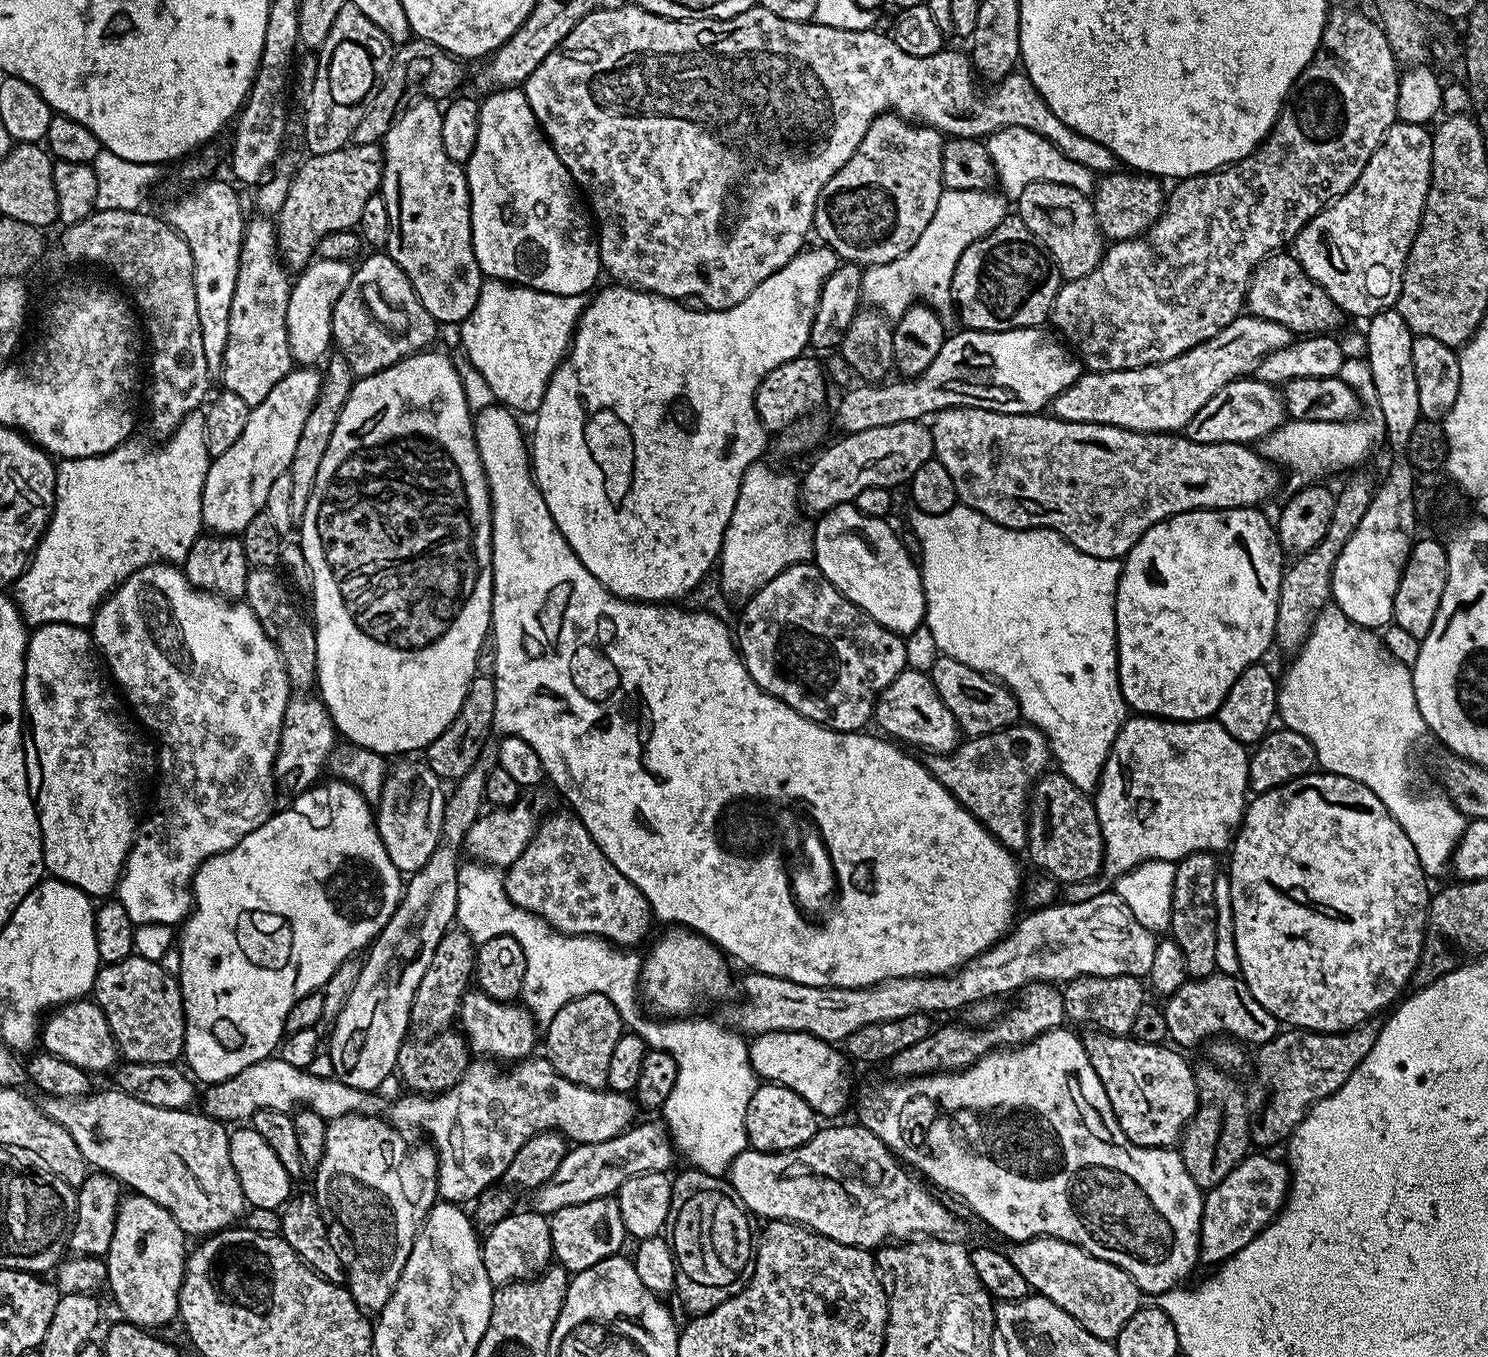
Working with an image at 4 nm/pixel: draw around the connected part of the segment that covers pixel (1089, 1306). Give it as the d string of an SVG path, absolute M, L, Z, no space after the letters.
M1053 1236L1013 1243L1007 1249L1008 1257L1026 1279L1029 1289L1044 1296L1065 1310L1083 1328L1095 1337L1113 1341L1122 1326L1142 1306L1142 1293L1132 1276L1118 1265L1094 1258L1084 1248Z

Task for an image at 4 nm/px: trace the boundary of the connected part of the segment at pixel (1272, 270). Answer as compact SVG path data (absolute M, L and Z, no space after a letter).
M1273 254L1267 260L1263 260L1259 266L1252 272L1252 281L1248 284L1248 298L1246 308L1253 316L1261 316L1270 322L1278 322L1282 326L1286 326L1294 334L1332 334L1337 330L1343 320L1346 320L1346 314L1336 305L1330 298L1330 294L1326 294L1326 290L1322 286L1318 286L1318 282L1314 282L1306 274L1306 270L1302 270L1302 266L1297 262L1295 255L1280 256L1284 254Z

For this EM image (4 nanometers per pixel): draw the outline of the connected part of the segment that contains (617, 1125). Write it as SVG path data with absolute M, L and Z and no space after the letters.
M547 1058L536 1059L513 1063L509 1072L499 1072L496 1069L499 1067L492 1062L472 1062L450 1091L432 1095L404 1094L401 1100L389 1106L387 1119L393 1129L421 1128L432 1139L429 1140L431 1147L436 1150L436 1191L441 1201L457 1206L463 1205L463 1200L475 1201L503 1177L510 1162L514 1162L514 1154L518 1154L536 1132L562 1132L569 1142L578 1145L606 1142L606 1138L614 1138L632 1127L638 1108L631 1095L578 1086L562 1078Z

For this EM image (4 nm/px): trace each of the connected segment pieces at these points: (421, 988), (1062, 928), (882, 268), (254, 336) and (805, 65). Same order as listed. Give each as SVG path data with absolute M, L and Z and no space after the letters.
M449 930L438 942L434 950L434 958L430 958L430 966L426 966L426 974L422 974L422 982L418 982L418 994L414 994L412 1003L411 1031L421 1032L424 1038L437 1036L445 1031L448 1024L457 1019L460 1000L469 991L476 971L476 949L472 944L473 937L463 930Z
M1101 890L1094 898L1083 900L1077 904L1071 902L1053 902L1039 910L1029 911L1029 916L1021 915L1015 921L1014 927L1009 931L1008 935L997 940L991 948L987 948L982 954L969 962L963 964L961 968L956 969L951 974L943 976L903 976L897 980L883 980L880 984L871 984L869 988L819 988L818 986L802 986L790 982L786 978L774 978L767 976L761 972L752 972L744 980L744 992L748 997L741 1002L736 1008L736 1024L735 1027L741 1033L747 1034L749 1037L755 1038L766 1034L767 1032L805 1032L811 1036L817 1036L829 1042L842 1042L850 1034L854 1034L854 1030L858 1030L862 1026L870 1026L878 1022L888 1022L894 1018L906 1018L906 1014L918 1014L919 1012L927 1012L929 1014L937 1014L936 1012L956 1012L967 1009L973 1004L977 1004L980 1000L989 998L1001 998L1007 992L1012 994L1019 993L1020 989L1025 988L1027 984L1034 984L1040 981L1044 982L1067 982L1076 980L1080 976L1134 976L1137 978L1147 977L1150 966L1154 962L1154 950L1156 949L1157 937L1150 931L1146 930L1146 926L1142 926L1142 922L1138 922L1138 918L1134 918L1134 914L1130 914L1130 906L1126 906L1126 902L1122 902L1122 898L1116 895L1112 890Z
M975 188L974 190L947 189L938 198L938 210L934 210L934 218L922 230L922 238L910 246L910 250L904 256L899 256L889 264L869 264L863 269L864 277L860 287L863 299L873 309L884 313L889 318L901 316L909 306L917 302L923 302L928 307L940 313L941 317L951 317L954 312L952 303L952 279L954 278L954 266L958 266L958 258L974 242L982 240L998 222L1002 222L1010 215L1010 204L999 191Z
M260 214L256 218L249 219L244 226L238 286L234 286L234 302L230 302L230 338L226 338L222 373L223 387L238 394L249 410L265 400L266 394L294 367L290 338L286 334L286 306L293 281L276 247L275 223L267 215Z
M628 2L621 8L603 8L597 7L590 14L586 14L586 18L582 18L582 22L578 22L570 34L566 34L566 38L562 38L562 42L550 54L546 54L546 58L542 58L542 66L538 66L538 70L534 70L534 74L530 74L530 78L525 80L522 85L522 91L526 94L526 102L530 102L530 110L534 110L534 118L541 132L548 137L552 144L552 149L558 154L558 158L566 166L566 170L572 175L575 187L588 195L588 200L592 203L591 215L594 217L595 227L598 229L598 243L600 246L600 267L605 273L608 272L613 277L613 281L635 286L646 292L653 292L659 296L668 296L672 300L681 302L687 301L687 296L697 296L701 300L699 303L705 309L713 312L721 312L730 306L738 306L738 302L742 302L742 298L746 298L759 286L766 278L770 278L770 274L774 274L778 270L782 270L782 266L786 266L786 262L790 262L796 255L805 247L804 239L807 238L808 232L813 231L814 221L816 218L816 203L822 194L822 186L826 186L826 182L830 182L830 178L834 178L834 174L838 170L842 170L842 166L846 166L846 162L850 162L850 158L854 154L854 150L858 150L858 146L862 142L862 138L866 134L866 130L870 126L870 122L874 122L876 116L883 116L889 112L898 116L904 117L909 122L917 124L926 124L930 128L937 128L938 131L945 137L961 136L962 138L987 138L993 132L1002 130L1003 128L1025 128L1034 134L1038 134L1042 138L1046 138L1058 150L1062 150L1062 154L1066 154L1066 158L1070 158L1074 162L1078 162L1078 166L1086 166L1094 174L1107 174L1117 167L1118 161L1116 156L1107 148L1102 146L1102 142L1094 142L1094 138L1086 138L1082 134L1078 134L1078 130L1074 130L1070 126L1066 126L1066 122L1062 122L1062 118L1058 118L1046 106L1046 102L1042 98L1042 94L1038 94L1038 90L1030 82L1030 78L1023 71L1017 70L1011 72L1009 76L1003 80L995 81L991 86L983 92L979 88L976 69L972 67L972 61L967 55L964 56L960 52L948 52L949 50L941 50L930 54L929 56L915 56L914 54L906 54L906 50L902 50L892 39L891 35L876 32L872 28L866 30L842 30L834 26L822 26L815 22L805 22L802 20L787 20L786 18L778 18L778 14L770 14L770 10L762 7L751 8L742 14L738 14L734 18L726 18L725 20L671 20L665 16L654 14L650 10L642 10L634 2Z

